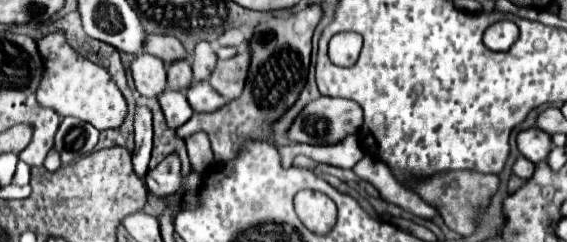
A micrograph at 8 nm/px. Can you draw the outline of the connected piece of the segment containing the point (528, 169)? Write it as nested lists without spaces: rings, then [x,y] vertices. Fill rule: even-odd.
[[[518,156],[516,162],[512,164],[512,172],[516,176],[520,176],[522,180],[528,180],[532,174],[534,174],[534,164],[530,160],[526,160],[524,156]]]

